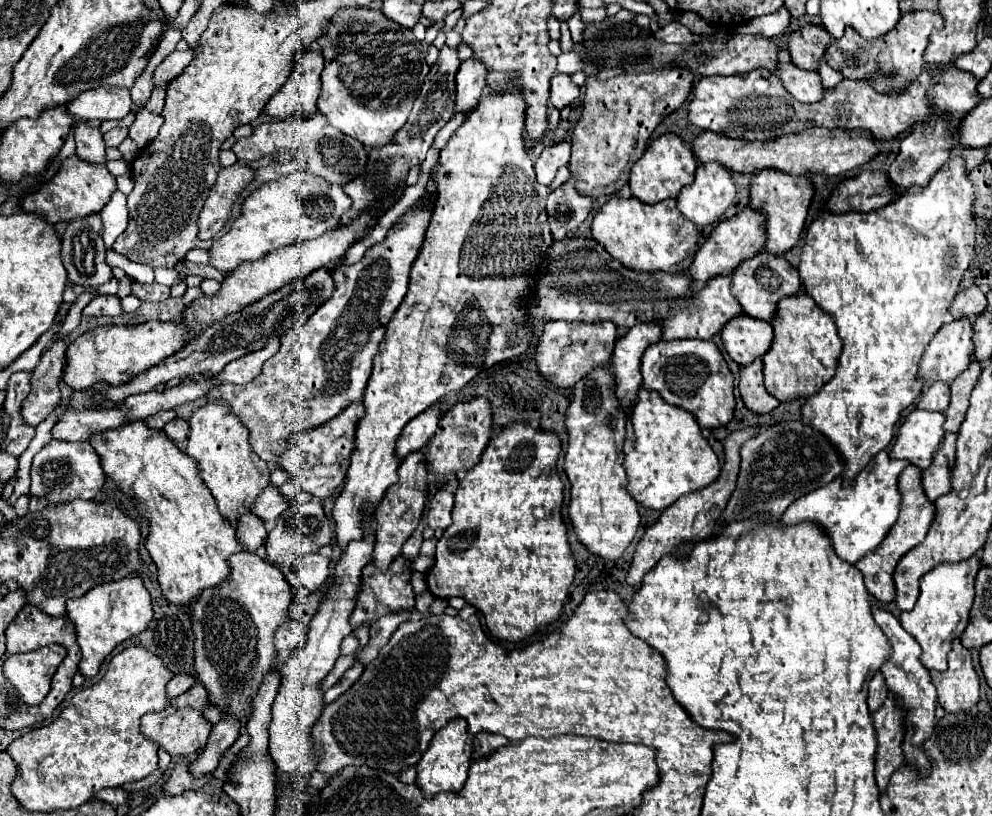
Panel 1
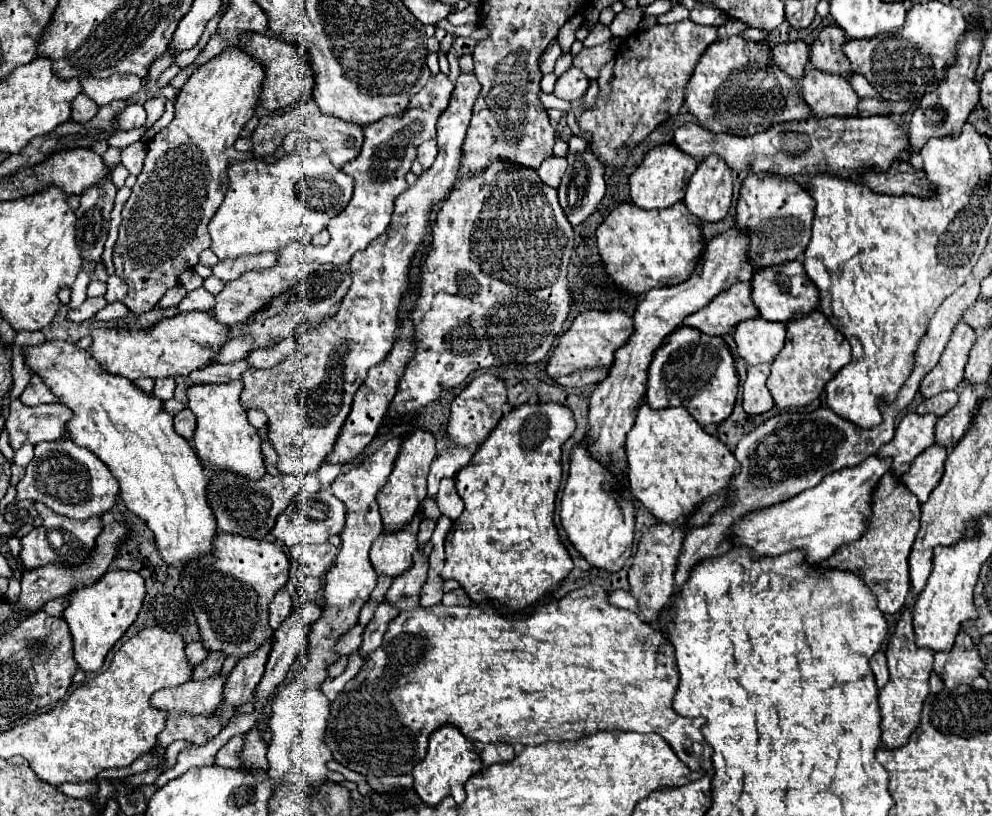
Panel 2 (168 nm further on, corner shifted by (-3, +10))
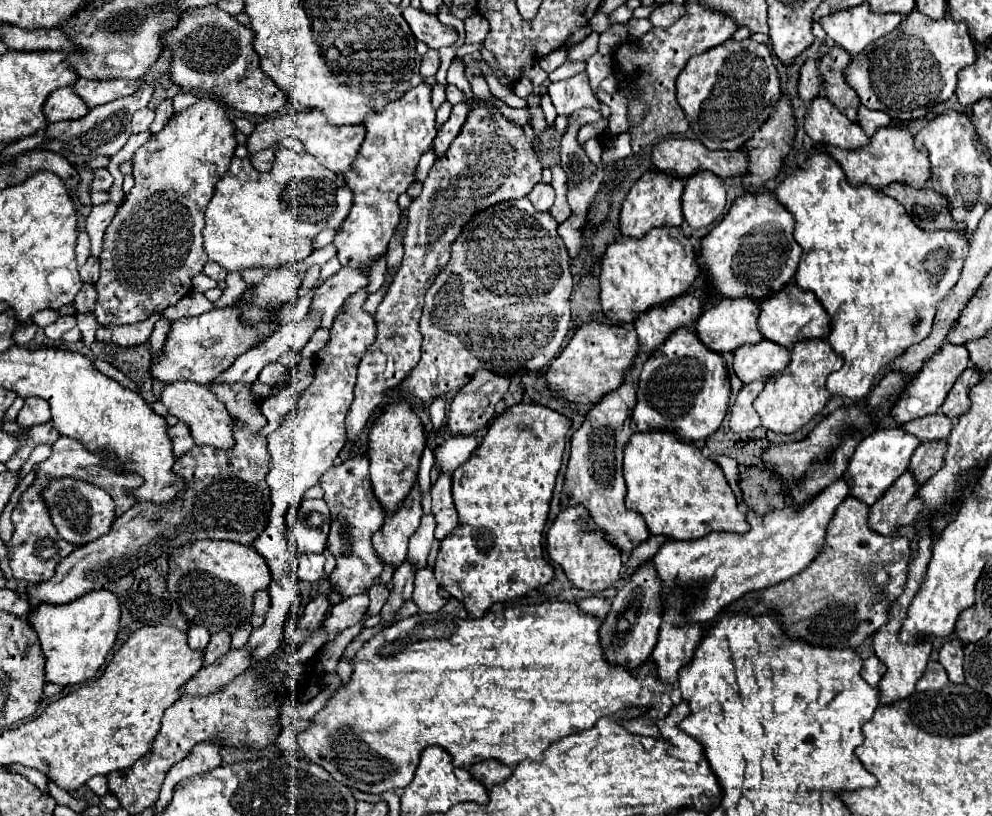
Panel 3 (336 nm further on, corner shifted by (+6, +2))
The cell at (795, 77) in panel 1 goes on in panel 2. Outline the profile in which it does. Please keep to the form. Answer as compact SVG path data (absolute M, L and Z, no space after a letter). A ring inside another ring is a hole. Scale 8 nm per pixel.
M807 71L803 79L803 99L815 117L851 117L859 115L859 95L839 75Z

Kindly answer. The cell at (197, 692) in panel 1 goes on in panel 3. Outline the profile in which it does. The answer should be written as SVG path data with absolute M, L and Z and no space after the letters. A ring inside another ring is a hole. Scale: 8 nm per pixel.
M212 635L206 651L204 651L204 667L214 663L218 657L230 651L230 635Z

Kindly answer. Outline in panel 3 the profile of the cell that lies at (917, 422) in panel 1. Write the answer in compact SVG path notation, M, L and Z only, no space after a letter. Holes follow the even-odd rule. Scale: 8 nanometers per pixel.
M892 427L892 429L878 429L870 437L864 437L854 455L848 459L848 469L846 475L852 481L852 491L850 495L862 499L868 505L874 505L904 471L908 471L910 465L910 455L916 451L920 441L916 435L906 433L902 427Z

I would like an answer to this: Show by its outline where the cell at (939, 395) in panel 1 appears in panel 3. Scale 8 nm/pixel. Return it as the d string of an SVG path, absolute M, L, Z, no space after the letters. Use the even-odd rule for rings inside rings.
M938 411L934 415L926 415L926 417L906 423L904 429L916 435L924 443L924 441L934 441L934 439L946 439L950 435L952 421L942 411Z

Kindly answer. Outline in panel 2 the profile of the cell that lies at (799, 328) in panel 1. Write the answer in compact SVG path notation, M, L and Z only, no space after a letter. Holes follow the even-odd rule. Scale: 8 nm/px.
M821 311L787 323L787 341L783 351L771 363L771 375L767 379L767 389L779 409L805 407L815 401L825 383L851 359L849 341L825 319Z

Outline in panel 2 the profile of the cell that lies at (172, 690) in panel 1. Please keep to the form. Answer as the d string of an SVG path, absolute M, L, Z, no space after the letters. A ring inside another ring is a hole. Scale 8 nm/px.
M195 641L187 645L187 659L191 665L199 665L207 657L207 653L209 651L203 647L203 641Z

